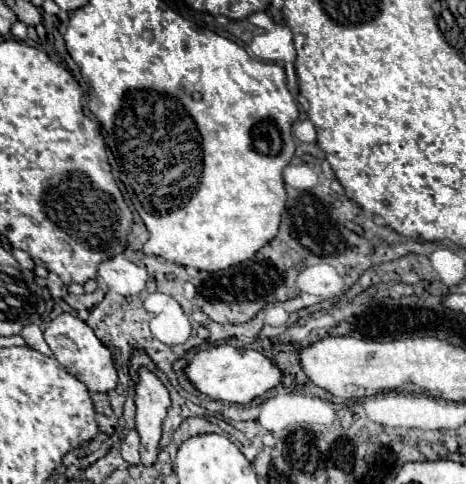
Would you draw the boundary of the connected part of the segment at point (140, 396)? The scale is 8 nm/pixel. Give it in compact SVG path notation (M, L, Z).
M141 368L139 384L135 390L135 406L137 406L137 432L141 436L141 464L153 466L159 454L159 438L161 438L161 422L171 406L171 398L163 382Z

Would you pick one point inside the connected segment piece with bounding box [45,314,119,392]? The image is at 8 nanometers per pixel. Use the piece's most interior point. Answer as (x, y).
(75, 346)

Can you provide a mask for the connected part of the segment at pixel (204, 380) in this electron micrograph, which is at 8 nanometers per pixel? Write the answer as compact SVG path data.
M229 344L199 350L183 372L201 394L213 400L235 402L235 404L247 404L281 382L281 370L267 356L251 348L235 348Z

